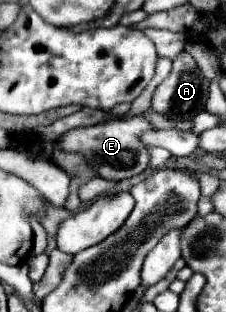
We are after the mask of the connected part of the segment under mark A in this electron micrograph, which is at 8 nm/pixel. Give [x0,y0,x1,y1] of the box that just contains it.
[151,51,209,121]

